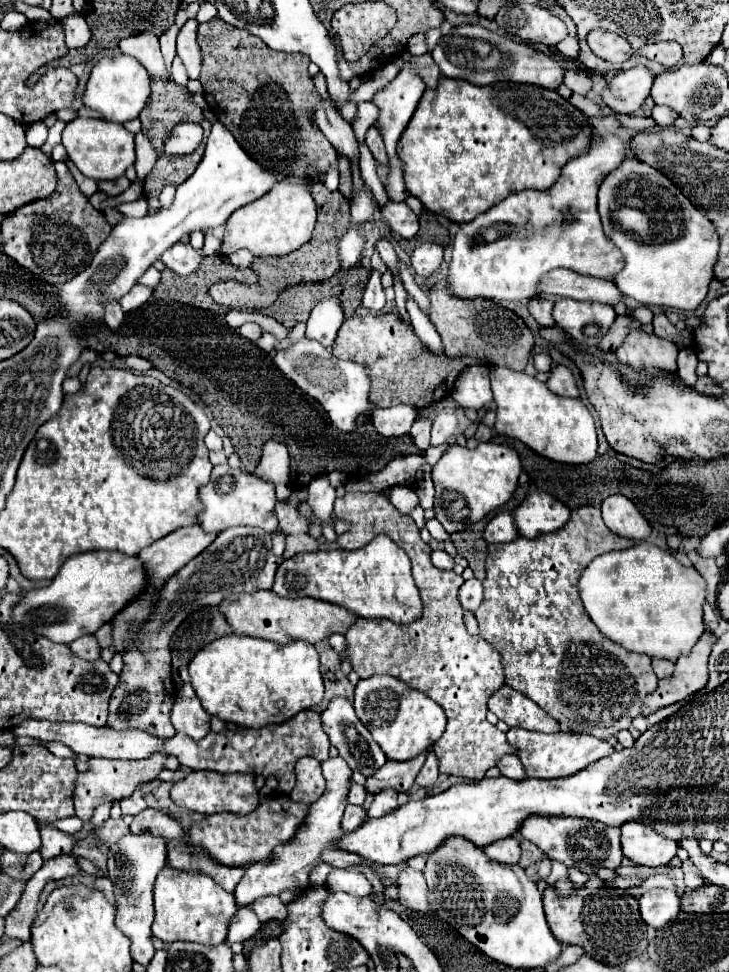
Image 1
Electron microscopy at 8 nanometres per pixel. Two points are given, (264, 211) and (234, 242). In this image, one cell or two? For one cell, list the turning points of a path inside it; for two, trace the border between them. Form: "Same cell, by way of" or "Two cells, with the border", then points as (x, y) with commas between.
Same cell, by way of (243, 222)

